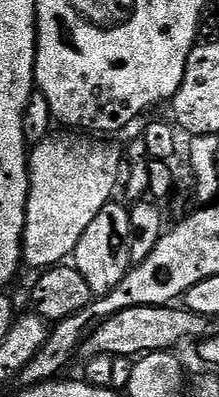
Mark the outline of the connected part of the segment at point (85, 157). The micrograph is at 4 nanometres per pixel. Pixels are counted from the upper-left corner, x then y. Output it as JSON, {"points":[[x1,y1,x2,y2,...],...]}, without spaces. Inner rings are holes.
{"points":[[56,130,51,133,49,139,35,145,31,149,28,158,28,205,26,206,26,222,24,223,24,250,22,260,25,265,28,264,35,270,43,270,53,267,61,262,67,261,72,253,76,251,78,242,82,238,82,234,86,234,86,226,90,226,90,222,94,222,94,218,98,218,98,210,102,210,102,206,106,206,117,195,118,189,115,184,115,174,122,163,122,152,115,148,112,144,107,144,107,139,97,138,92,134,85,134,79,130]]}

